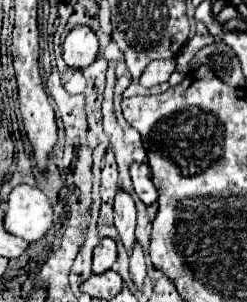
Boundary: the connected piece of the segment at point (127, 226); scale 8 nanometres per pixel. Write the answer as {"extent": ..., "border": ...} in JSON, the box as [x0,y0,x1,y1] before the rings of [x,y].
{"extent":[114,190,136,250],"border":[[[120,190],[114,198],[114,224],[122,236],[126,250],[134,246],[134,228],[136,228],[136,208],[134,200],[126,190]]]}

